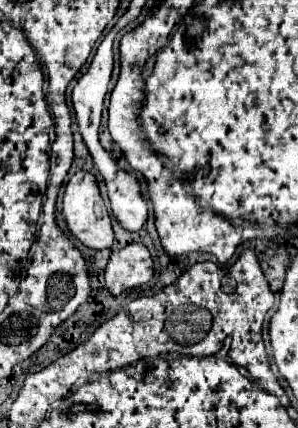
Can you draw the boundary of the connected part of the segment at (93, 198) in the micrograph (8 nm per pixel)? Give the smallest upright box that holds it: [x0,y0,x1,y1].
[63,170,113,250]

